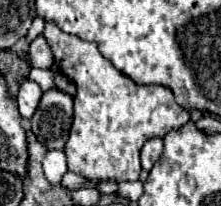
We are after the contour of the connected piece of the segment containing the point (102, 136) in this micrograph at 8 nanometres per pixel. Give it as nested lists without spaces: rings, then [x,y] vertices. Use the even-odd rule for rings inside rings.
[[[53,21],[45,23],[43,37],[53,49],[53,57],[61,73],[71,79],[77,87],[75,93],[75,119],[71,125],[71,133],[65,145],[69,171],[87,177],[87,179],[117,179],[117,181],[137,181],[141,173],[139,151],[143,143],[151,137],[165,137],[171,129],[179,129],[189,121],[189,113],[175,101],[173,93],[163,85],[137,85],[127,75],[117,71],[111,61],[107,61],[95,43],[83,41],[77,35],[63,33]]]

